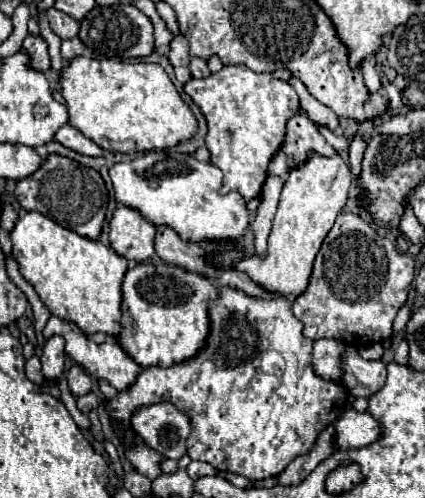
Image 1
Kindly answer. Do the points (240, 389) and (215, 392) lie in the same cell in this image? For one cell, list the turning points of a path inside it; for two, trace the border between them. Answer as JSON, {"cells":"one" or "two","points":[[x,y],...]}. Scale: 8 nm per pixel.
{"cells":"one","points":[[234,373]]}

